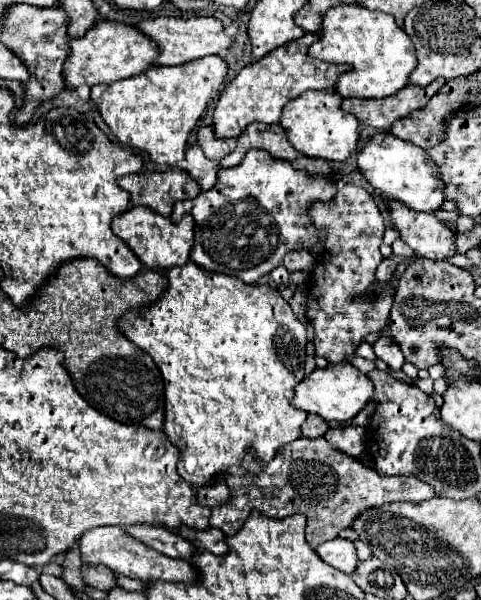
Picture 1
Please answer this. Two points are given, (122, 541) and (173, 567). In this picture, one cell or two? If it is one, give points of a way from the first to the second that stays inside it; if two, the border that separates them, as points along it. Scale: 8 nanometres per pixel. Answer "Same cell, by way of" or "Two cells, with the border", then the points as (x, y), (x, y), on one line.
Same cell, by way of (148, 554)

